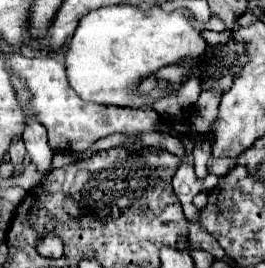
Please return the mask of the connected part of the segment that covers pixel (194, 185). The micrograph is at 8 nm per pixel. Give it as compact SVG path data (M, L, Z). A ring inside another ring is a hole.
M186 136L182 139L184 149L188 154L185 158L185 162L181 162L179 170L175 172L173 176L173 190L177 194L177 198L181 200L181 206L183 206L183 212L185 212L185 218L189 222L197 222L199 220L199 210L193 206L193 196L199 194L199 192L209 192L217 186L219 178L215 174L207 174L203 180L199 180L195 176L194 170L194 158L192 150L194 148L194 140Z

